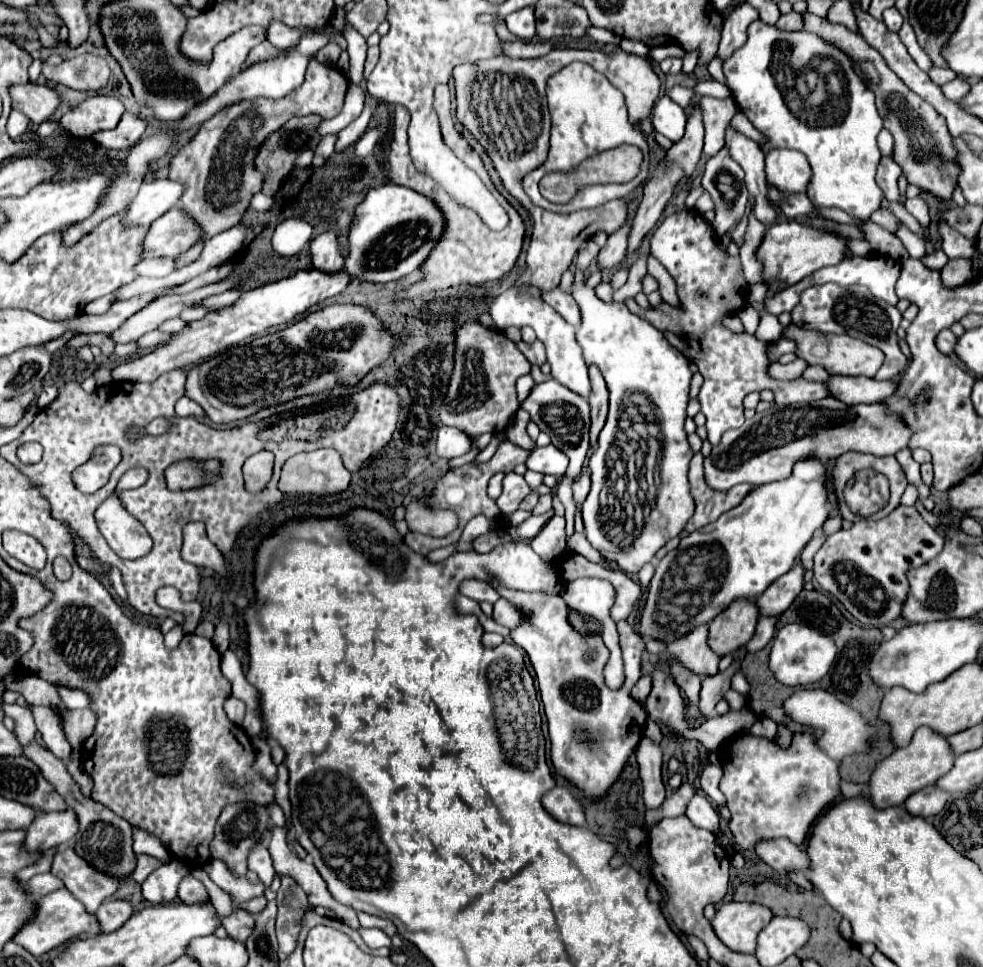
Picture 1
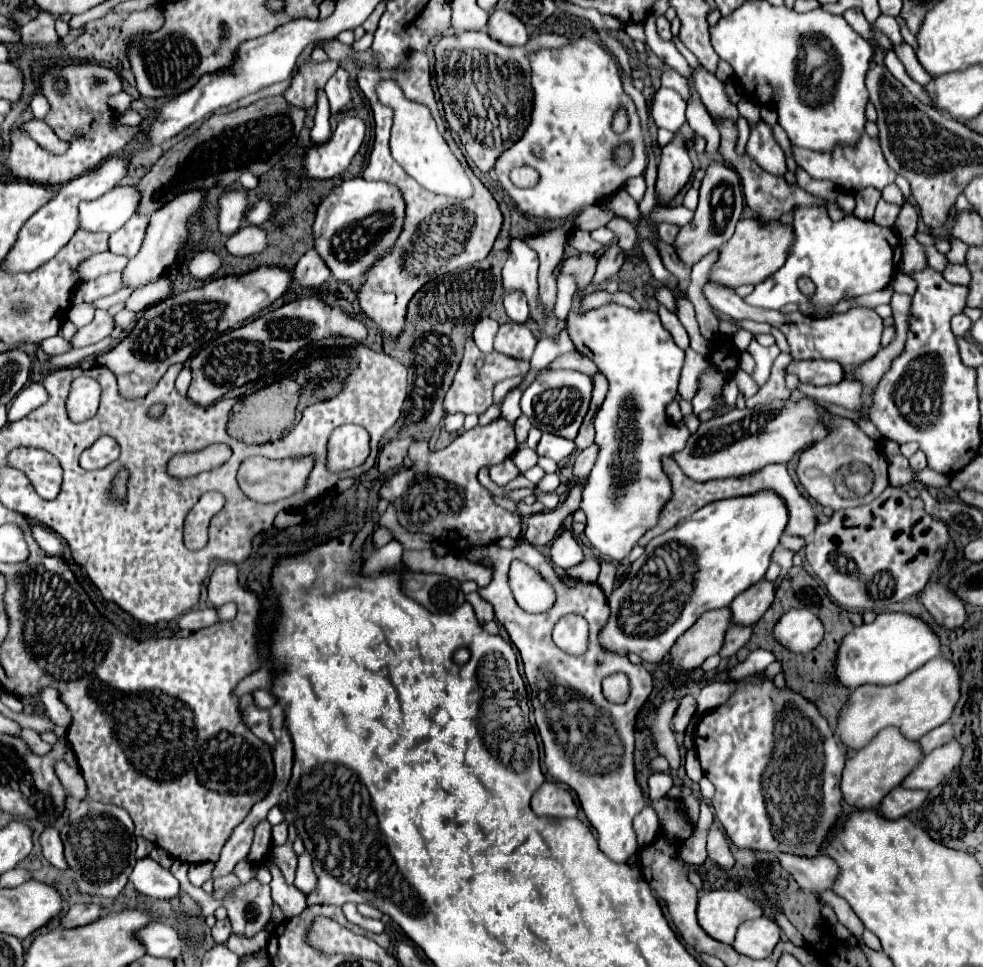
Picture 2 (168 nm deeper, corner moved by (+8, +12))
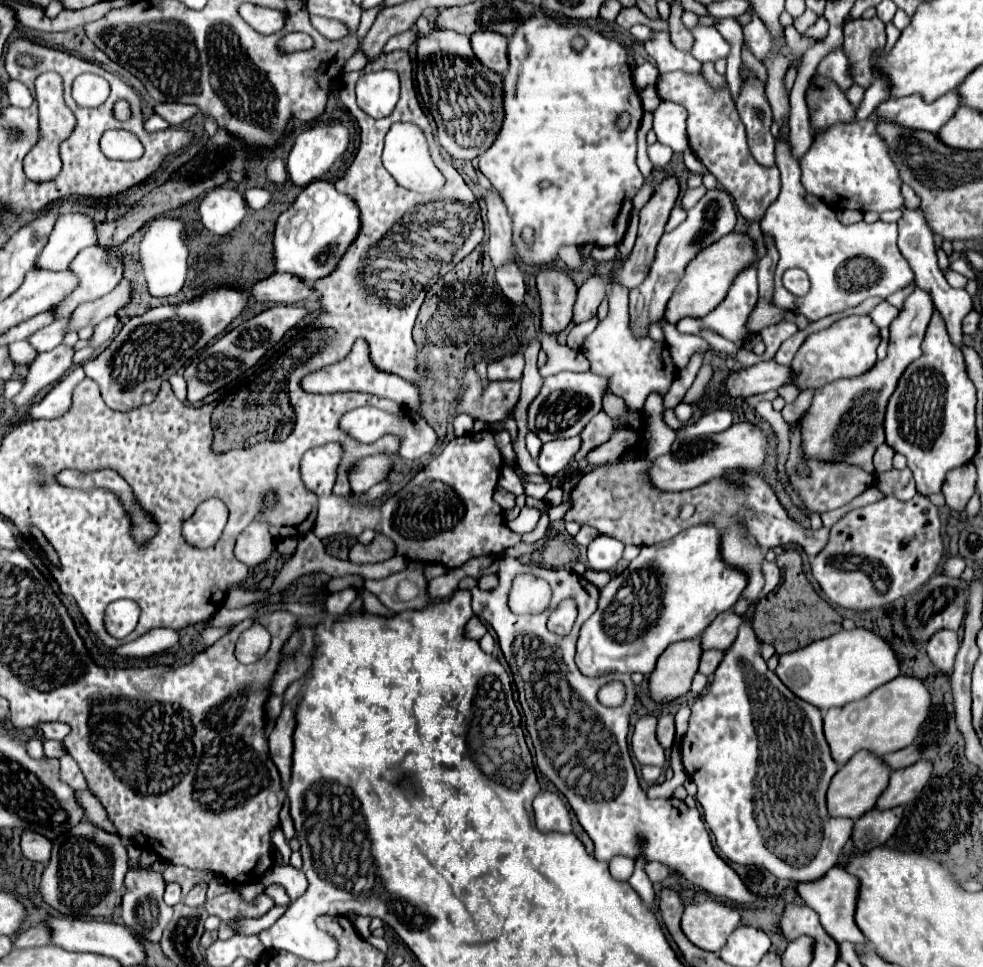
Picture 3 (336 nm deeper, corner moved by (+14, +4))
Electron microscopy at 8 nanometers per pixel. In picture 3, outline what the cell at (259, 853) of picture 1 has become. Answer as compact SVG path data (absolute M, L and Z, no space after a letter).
M268 886L264 892L274 900L276 906L288 906L290 904L290 898L286 896L286 892L280 886Z

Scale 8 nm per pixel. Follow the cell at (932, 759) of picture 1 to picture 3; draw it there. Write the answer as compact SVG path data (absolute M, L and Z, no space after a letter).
M868 750L856 752L856 756L852 756L852 760L848 760L848 764L844 764L830 782L830 788L826 794L830 816L858 820L864 812L868 812L876 804L876 800L880 798L880 792L884 792L884 788L888 788L890 772L892 770L888 768L888 764L884 764L882 758L872 756L872 752L868 752Z

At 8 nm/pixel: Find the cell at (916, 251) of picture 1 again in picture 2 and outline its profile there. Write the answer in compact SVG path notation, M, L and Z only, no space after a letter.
M926 248L926 254L928 254L928 260L930 260L930 268L944 272L944 268L948 266L948 258L944 254L938 254L936 248Z

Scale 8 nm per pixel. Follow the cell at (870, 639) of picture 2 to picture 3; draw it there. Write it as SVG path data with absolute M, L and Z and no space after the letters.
M866 628L842 630L830 638L818 640L806 648L784 654L778 660L778 678L802 700L814 704L822 712L832 706L868 696L878 686L894 680L900 674L900 662L892 646Z

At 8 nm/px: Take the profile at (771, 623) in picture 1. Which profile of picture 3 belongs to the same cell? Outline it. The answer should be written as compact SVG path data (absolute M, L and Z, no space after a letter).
M706 650L702 654L702 660L700 660L700 672L706 674L706 676L712 676L720 664L720 660L724 658L724 652L722 650Z

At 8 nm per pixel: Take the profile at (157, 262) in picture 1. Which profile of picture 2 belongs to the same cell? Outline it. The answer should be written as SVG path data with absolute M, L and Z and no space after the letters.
M100 252L100 254L94 254L86 260L82 260L78 266L76 266L76 276L78 276L78 284L82 282L88 282L88 280L96 280L98 276L102 274L108 274L108 272L122 272L126 268L126 258L124 256L114 256L110 252Z

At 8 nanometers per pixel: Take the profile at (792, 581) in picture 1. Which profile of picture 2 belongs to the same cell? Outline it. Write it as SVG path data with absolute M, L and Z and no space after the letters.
M760 580L754 584L754 588L748 588L742 592L742 596L734 598L734 604L730 604L732 622L738 626L752 626L756 624L766 608L774 600L774 586L766 580Z

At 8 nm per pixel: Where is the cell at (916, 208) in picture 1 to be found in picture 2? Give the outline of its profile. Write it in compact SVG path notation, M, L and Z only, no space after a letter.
M910 202L904 204L904 208L900 210L898 218L896 218L896 224L894 224L894 230L900 234L900 238L906 238L906 236L914 236L916 234L916 222L918 222L918 212L914 210L914 206Z

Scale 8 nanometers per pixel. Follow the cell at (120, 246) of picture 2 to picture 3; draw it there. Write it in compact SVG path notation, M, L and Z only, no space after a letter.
M104 246L84 248L72 260L70 268L80 278L80 286L56 306L58 316L70 316L78 304L108 294L124 278L124 258Z

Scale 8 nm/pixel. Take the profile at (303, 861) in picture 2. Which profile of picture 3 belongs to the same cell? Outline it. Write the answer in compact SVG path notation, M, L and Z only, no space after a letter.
M274 864L274 866L262 876L262 884L264 884L264 886L280 884L292 900L300 898L300 896L306 892L306 886L308 886L304 872L298 870L298 868L294 868L294 866L290 866L290 864L286 864L286 866Z

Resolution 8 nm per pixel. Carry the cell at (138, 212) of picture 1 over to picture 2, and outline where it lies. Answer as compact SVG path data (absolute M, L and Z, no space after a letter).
M118 186L104 196L80 204L80 228L88 232L116 232L136 214L136 186Z

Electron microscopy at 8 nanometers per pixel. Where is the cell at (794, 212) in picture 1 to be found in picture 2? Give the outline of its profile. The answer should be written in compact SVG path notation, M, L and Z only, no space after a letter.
M760 120L754 128L750 128L750 138L746 144L746 152L770 174L786 172L786 158L778 142L774 140L772 126Z

